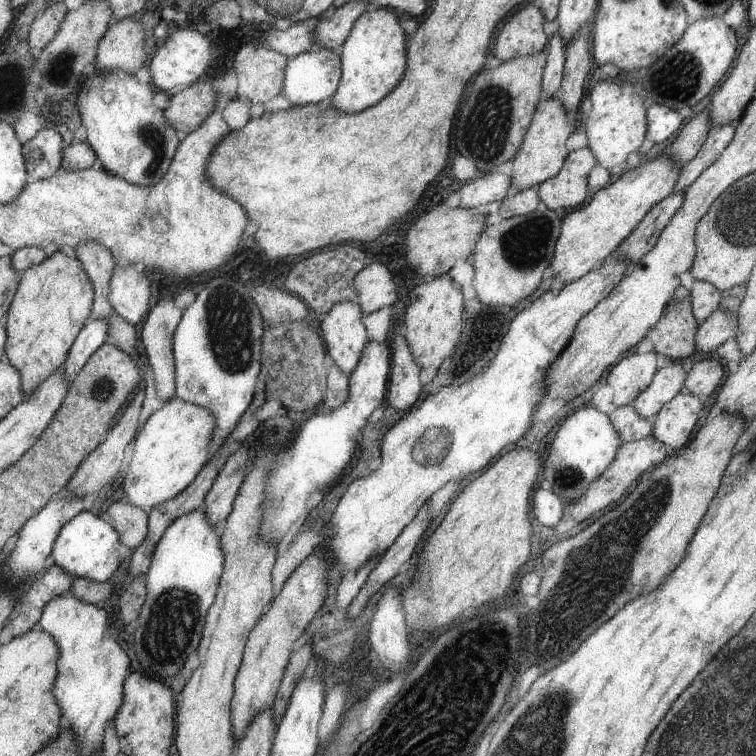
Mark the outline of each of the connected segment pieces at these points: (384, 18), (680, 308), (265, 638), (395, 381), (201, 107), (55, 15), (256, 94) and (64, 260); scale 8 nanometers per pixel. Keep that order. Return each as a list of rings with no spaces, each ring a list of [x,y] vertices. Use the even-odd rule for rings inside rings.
[[[372,6],[354,23],[349,38],[342,46],[341,87],[332,100],[332,106],[342,112],[362,112],[372,104],[378,104],[386,94],[394,90],[406,70],[406,34],[392,9]]]
[[[679,287],[665,309],[665,315],[647,338],[652,342],[654,353],[681,361],[697,351],[699,328],[693,313],[692,296],[686,288]]]
[[[319,546],[294,570],[278,593],[270,611],[266,612],[265,619],[250,632],[245,661],[241,671],[237,673],[236,694],[233,696],[233,726],[238,739],[245,736],[246,730],[253,723],[254,716],[266,708],[273,708],[278,723],[282,721],[296,684],[305,678],[306,668],[314,660],[313,642],[308,642],[294,653],[292,663],[289,668],[286,668],[294,640],[300,638],[300,634],[306,630],[306,626],[314,619],[328,597],[328,588],[326,588],[328,564],[324,552],[326,548]],[[282,674],[285,674],[285,680],[282,680]],[[278,688],[281,688],[280,692]]]
[[[396,320],[393,325],[393,334],[389,340],[393,349],[393,371],[389,382],[389,402],[394,410],[406,413],[422,392],[420,382],[421,367],[412,357],[406,338],[400,334],[401,322]]]
[[[198,82],[169,94],[170,106],[163,110],[166,122],[186,136],[198,131],[217,109],[217,92],[211,82]]]
[[[63,2],[53,3],[30,24],[27,45],[43,50],[58,34],[60,24],[69,10]]]
[[[262,43],[256,47],[251,44],[242,46],[236,52],[233,62],[234,72],[236,72],[238,77],[238,92],[236,92],[236,97],[244,96],[254,106],[259,103],[268,102],[274,96],[280,95],[284,79],[284,68],[286,68],[288,60],[289,58],[284,54],[279,54]]]
[[[24,247],[12,253],[12,268],[19,276],[19,286],[5,317],[8,343],[5,354],[8,362],[22,376],[22,390],[26,396],[45,383],[54,372],[63,370],[69,352],[77,341],[90,316],[94,292],[85,268],[77,258],[68,258],[56,251],[46,258],[43,249]]]

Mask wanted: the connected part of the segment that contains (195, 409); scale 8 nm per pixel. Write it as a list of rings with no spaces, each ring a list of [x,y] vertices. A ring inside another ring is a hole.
[[[175,397],[164,402],[164,406],[154,412],[147,422],[142,426],[142,431],[138,434],[138,440],[134,442],[128,464],[124,470],[124,482],[120,486],[126,497],[124,501],[134,504],[138,508],[152,510],[158,504],[166,503],[181,495],[193,483],[201,473],[202,468],[209,463],[213,456],[213,433],[214,433],[214,414],[208,412],[206,408]]]

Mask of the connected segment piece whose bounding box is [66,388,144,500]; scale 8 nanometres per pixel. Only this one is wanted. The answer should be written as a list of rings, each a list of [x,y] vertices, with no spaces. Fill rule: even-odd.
[[[142,388],[138,390],[138,395],[134,396],[133,400],[130,400],[130,404],[126,406],[126,411],[122,412],[122,419],[118,420],[117,424],[114,424],[110,436],[106,438],[105,443],[102,443],[97,451],[94,451],[78,468],[77,475],[73,480],[70,480],[70,485],[66,488],[66,492],[70,492],[70,496],[76,496],[76,498],[92,498],[96,496],[98,490],[110,486],[116,478],[118,478],[118,470],[124,460],[124,452],[128,452],[126,446],[136,438],[136,432],[138,432],[138,414],[142,410],[142,402],[144,402],[144,392]]]

